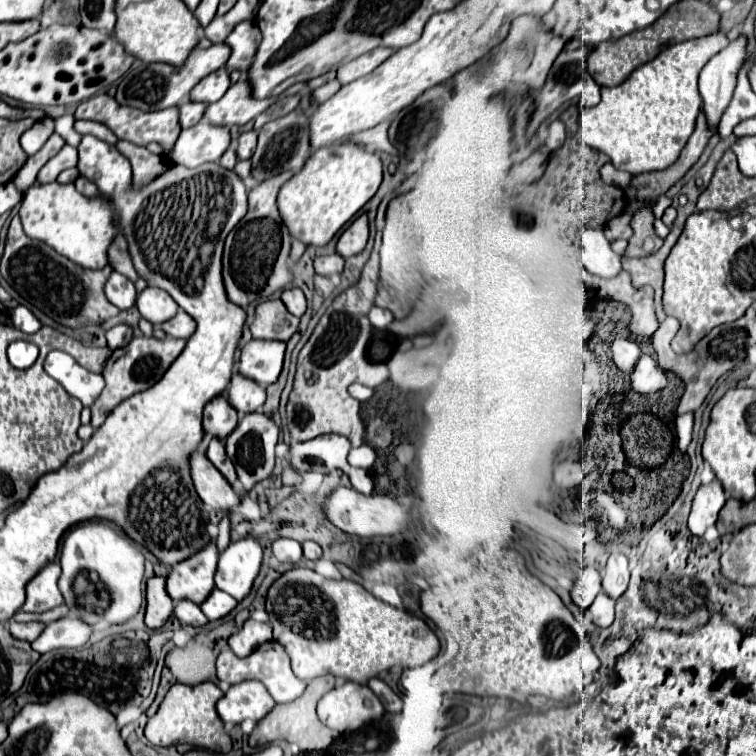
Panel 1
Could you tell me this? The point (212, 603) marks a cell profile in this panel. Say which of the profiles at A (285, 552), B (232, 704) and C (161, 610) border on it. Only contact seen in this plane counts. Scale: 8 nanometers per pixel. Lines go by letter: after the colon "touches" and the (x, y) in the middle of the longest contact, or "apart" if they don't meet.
A: apart
B: apart
C: apart

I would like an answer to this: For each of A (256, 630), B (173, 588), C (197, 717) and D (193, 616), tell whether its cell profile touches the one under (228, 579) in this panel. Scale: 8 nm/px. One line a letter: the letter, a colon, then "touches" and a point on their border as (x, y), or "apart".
A: apart
B: touches (215, 571)
C: apart
D: apart

